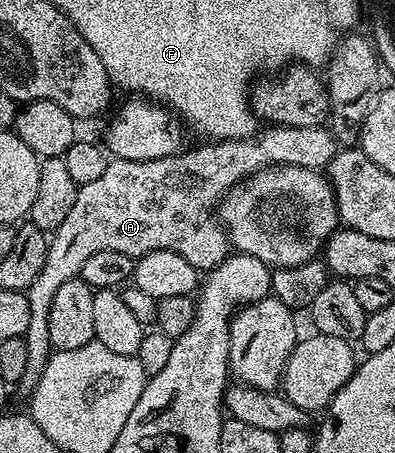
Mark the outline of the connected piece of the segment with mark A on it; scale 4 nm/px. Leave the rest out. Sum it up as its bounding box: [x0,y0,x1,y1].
[22,125,338,388]

